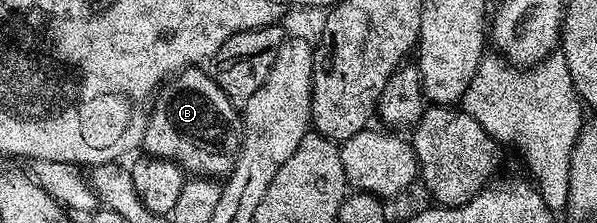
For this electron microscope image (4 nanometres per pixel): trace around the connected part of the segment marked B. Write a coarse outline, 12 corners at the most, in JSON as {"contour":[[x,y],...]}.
{"contour":[[199,66],[160,87],[141,148],[192,177],[239,159],[240,109]]}

